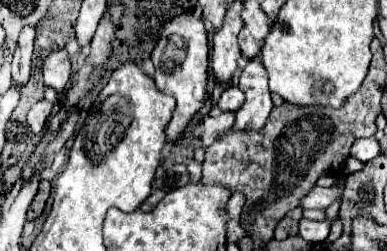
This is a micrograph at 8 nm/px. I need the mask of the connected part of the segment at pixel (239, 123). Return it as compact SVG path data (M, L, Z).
M248 60L240 74L240 90L246 94L246 102L236 112L236 124L232 130L260 130L272 110L272 98L268 90L268 72L262 62Z

